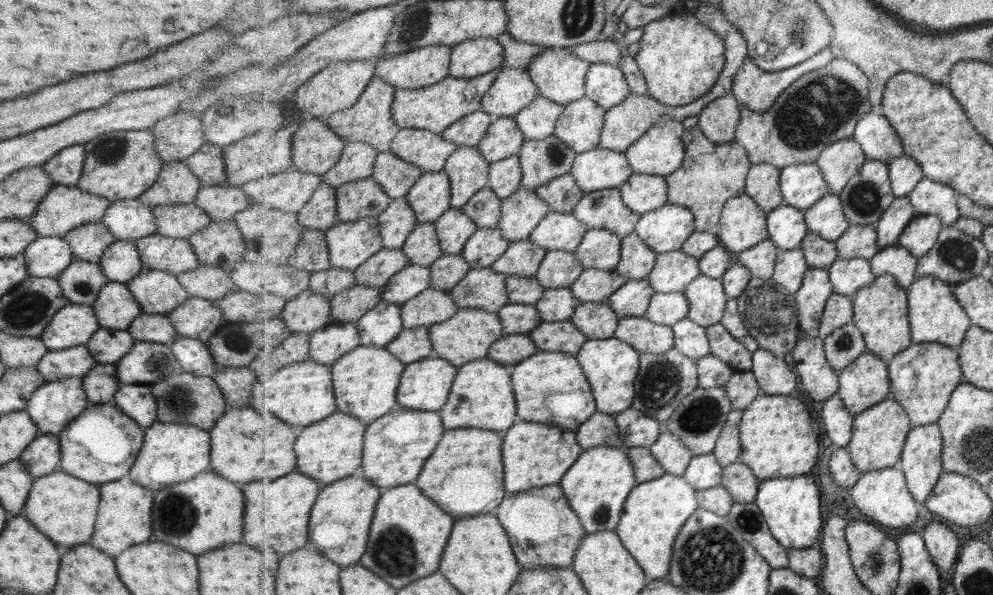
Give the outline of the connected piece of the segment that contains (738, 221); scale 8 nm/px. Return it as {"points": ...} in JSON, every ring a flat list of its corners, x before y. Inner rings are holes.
{"points":[[747,194,731,197,725,203,718,227,721,245,735,255,770,236,768,213]]}

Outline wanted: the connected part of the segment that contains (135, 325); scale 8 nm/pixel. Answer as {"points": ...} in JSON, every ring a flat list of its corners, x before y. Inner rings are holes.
{"points":[[141,312,131,321,127,332,136,342,155,342,168,346,178,337,165,314]]}

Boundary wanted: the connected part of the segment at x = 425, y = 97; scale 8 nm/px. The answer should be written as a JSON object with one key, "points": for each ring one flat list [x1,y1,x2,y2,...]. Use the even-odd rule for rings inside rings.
{"points":[[502,68,491,73,480,75,471,79,455,78,449,76,438,84,421,89,399,89,394,96,395,123,401,129,431,130,442,134,461,118,469,114,482,111,482,100,487,92,494,86]]}

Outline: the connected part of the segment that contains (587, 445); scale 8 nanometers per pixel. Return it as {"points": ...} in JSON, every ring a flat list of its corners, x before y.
{"points":[[595,412,589,421,578,428,577,435,584,451,605,445,625,447,616,415,613,414]]}

